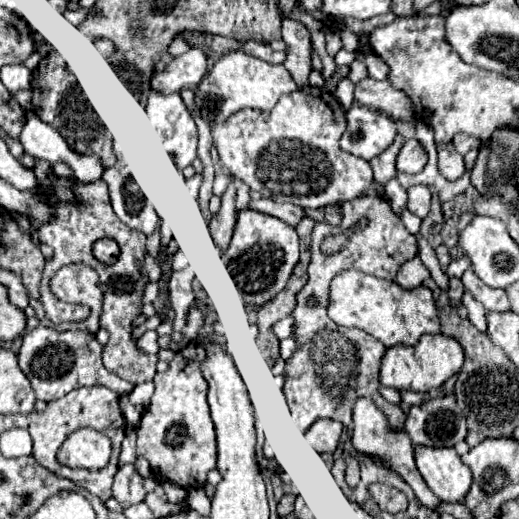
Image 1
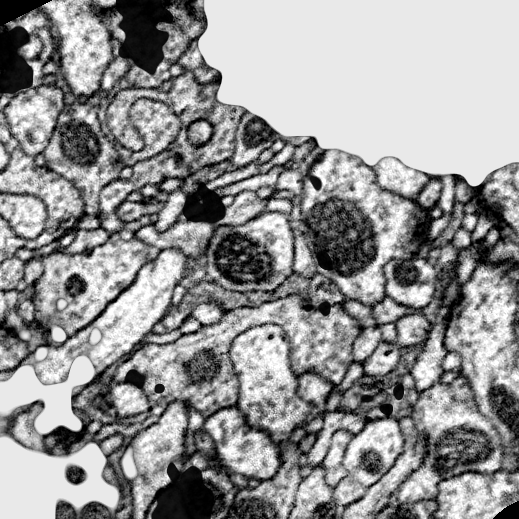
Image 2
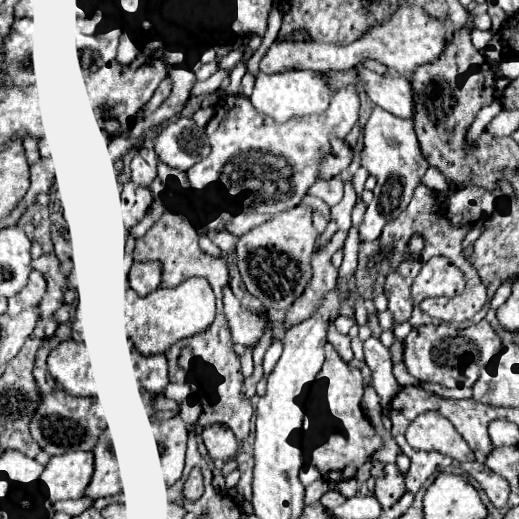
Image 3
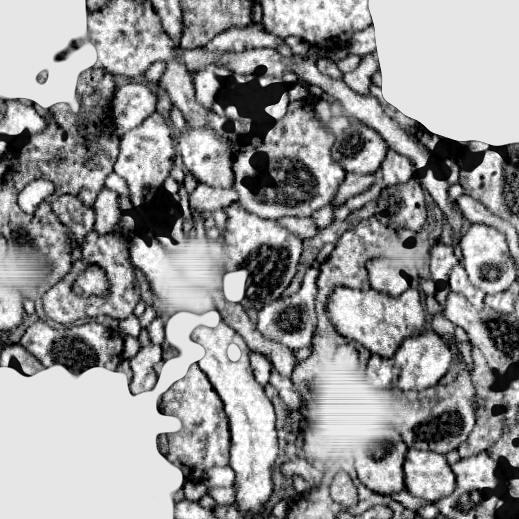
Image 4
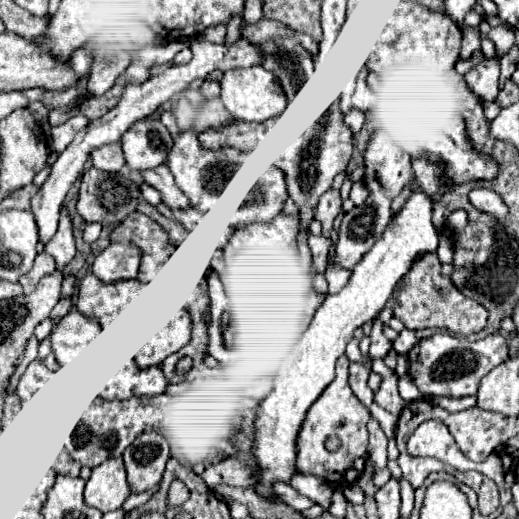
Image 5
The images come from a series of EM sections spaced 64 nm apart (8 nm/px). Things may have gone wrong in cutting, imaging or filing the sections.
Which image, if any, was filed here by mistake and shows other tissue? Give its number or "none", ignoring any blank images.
none

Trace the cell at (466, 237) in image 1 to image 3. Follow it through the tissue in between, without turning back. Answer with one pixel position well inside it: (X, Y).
(6, 273)

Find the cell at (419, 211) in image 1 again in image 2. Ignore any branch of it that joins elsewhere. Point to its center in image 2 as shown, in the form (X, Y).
(384, 360)

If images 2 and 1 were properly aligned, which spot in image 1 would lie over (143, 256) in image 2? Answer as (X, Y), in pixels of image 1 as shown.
(188, 362)

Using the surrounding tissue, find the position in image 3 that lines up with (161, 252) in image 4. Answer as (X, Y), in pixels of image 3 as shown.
(372, 251)

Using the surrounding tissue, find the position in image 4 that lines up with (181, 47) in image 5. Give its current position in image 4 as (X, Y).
(326, 56)

